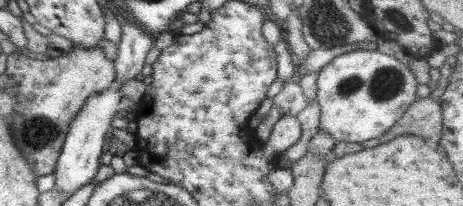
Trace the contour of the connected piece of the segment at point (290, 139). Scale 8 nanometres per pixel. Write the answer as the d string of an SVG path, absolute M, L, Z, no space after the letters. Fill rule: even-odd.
M283 116L273 126L269 142L263 145L262 154L265 158L274 158L275 154L284 153L294 146L302 135L302 125L295 116Z

